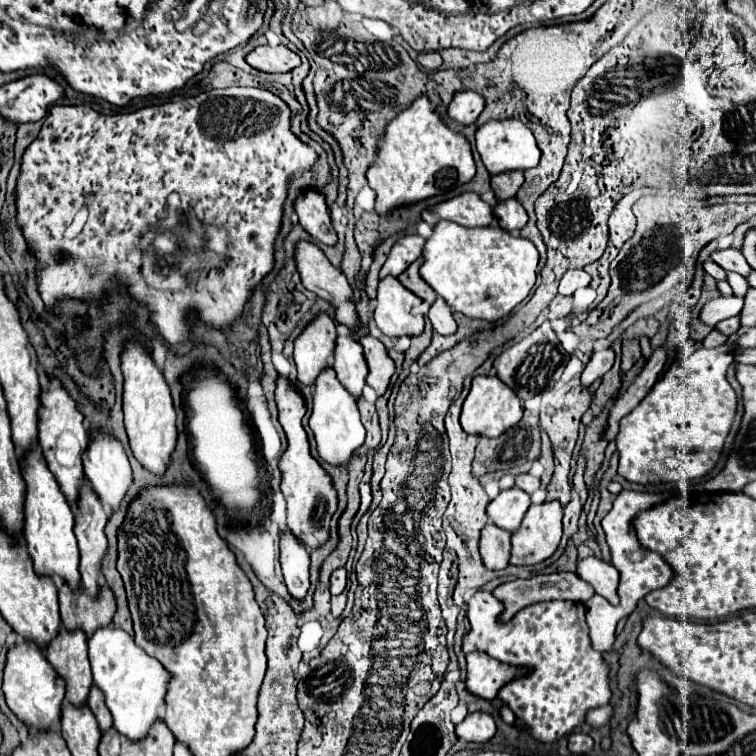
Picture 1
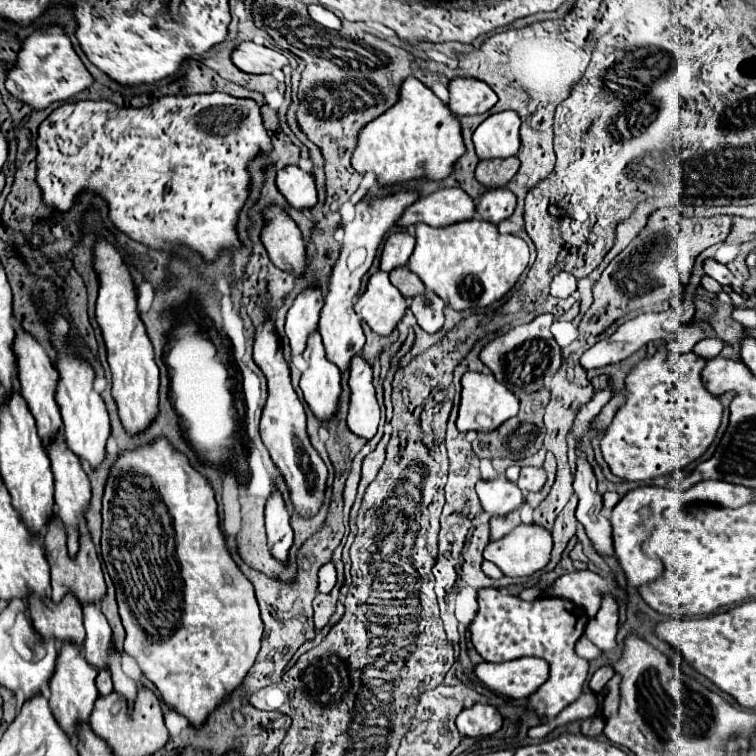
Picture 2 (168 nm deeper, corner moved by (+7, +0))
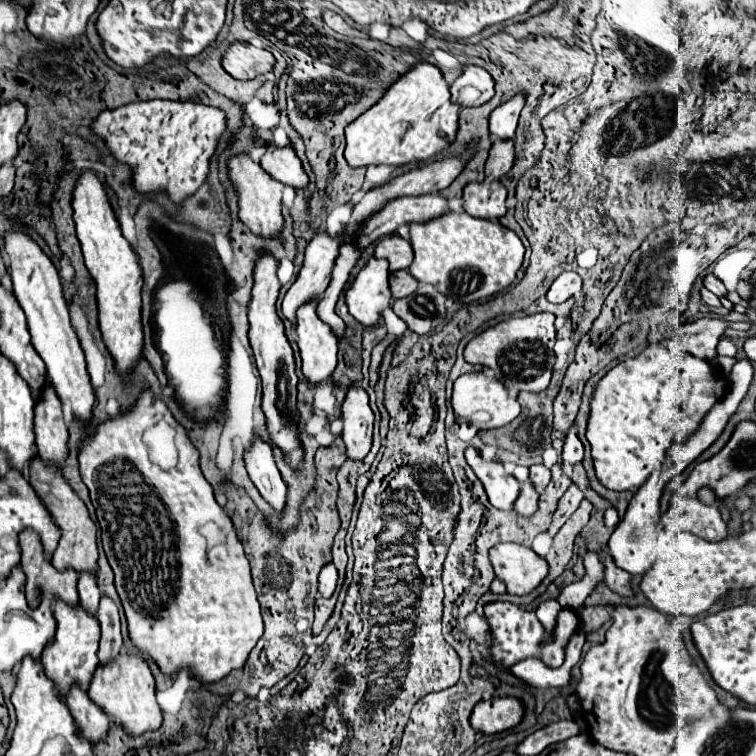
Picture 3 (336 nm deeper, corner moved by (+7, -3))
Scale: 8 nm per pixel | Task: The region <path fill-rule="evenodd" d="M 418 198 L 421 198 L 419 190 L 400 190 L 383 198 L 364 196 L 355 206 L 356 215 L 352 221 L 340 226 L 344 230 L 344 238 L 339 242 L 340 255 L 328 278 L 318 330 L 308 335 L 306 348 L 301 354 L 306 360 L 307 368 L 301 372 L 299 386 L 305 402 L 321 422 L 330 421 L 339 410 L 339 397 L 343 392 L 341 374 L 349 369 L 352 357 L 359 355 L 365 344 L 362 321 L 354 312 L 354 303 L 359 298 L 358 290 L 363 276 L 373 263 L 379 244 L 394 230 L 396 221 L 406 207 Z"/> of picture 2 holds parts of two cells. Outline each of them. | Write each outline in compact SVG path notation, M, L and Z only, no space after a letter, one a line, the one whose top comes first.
M400 190L390 196L364 196L356 204L356 215L347 224L344 224L340 255L332 267L328 278L327 294L324 295L324 304L320 309L318 332L323 340L328 359L337 366L341 373L349 369L352 357L359 355L365 344L365 334L362 330L362 321L354 312L354 303L359 298L360 283L368 272L377 255L379 244L395 228L396 221L407 206L421 198L419 190Z
M318 331L311 332L304 352L307 368L301 372L300 389L312 413L321 422L330 421L339 410L341 372L328 359L323 340Z

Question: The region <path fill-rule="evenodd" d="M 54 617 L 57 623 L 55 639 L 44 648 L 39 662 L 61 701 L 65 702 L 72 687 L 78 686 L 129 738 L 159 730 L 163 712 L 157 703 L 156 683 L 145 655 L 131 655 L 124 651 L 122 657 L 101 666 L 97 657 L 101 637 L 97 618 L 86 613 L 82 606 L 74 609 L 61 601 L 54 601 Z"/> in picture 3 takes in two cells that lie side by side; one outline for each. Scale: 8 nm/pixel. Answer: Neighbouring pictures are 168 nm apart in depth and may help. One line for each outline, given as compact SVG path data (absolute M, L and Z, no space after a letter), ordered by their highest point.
M54 601L54 617L57 623L55 639L44 648L39 662L47 679L54 684L59 698L65 702L68 692L71 692L74 686L78 686L84 692L88 691L99 665L97 651L101 628L97 618L86 613L82 606L76 606L74 609L65 606L61 601Z
M124 651L122 657L113 662L98 665L87 691L88 698L129 738L139 738L139 735L157 731L162 726L163 712L157 703L156 683L148 667L149 662L145 655L131 655Z

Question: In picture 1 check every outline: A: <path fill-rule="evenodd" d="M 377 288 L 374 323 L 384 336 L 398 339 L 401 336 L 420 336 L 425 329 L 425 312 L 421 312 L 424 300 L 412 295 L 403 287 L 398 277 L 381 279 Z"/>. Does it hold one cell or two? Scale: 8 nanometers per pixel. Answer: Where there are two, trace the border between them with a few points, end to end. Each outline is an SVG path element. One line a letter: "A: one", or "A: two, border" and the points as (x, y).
A: one

